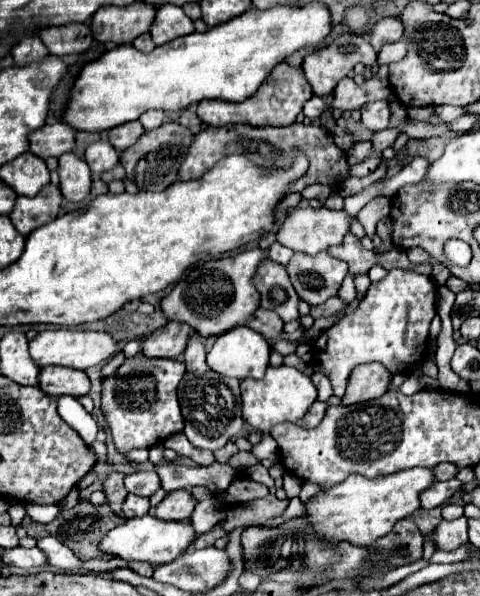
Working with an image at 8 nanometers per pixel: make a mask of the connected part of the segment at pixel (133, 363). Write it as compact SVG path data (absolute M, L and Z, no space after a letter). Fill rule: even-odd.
M138 353L126 359L116 375L102 381L102 411L110 425L114 445L120 453L128 453L136 447L152 447L162 443L168 435L184 429L176 387L184 377L186 367L176 359L148 359Z

